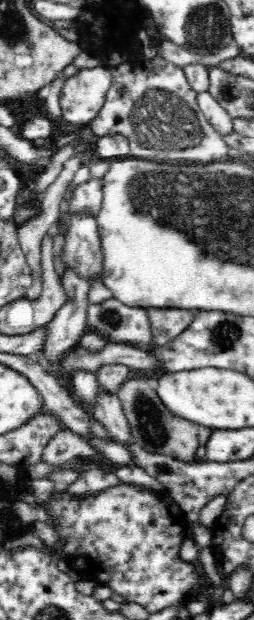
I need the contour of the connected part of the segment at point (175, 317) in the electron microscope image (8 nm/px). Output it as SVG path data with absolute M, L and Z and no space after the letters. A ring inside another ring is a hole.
M148 308L148 318L153 332L153 343L157 347L184 332L193 321L195 310L176 308Z

